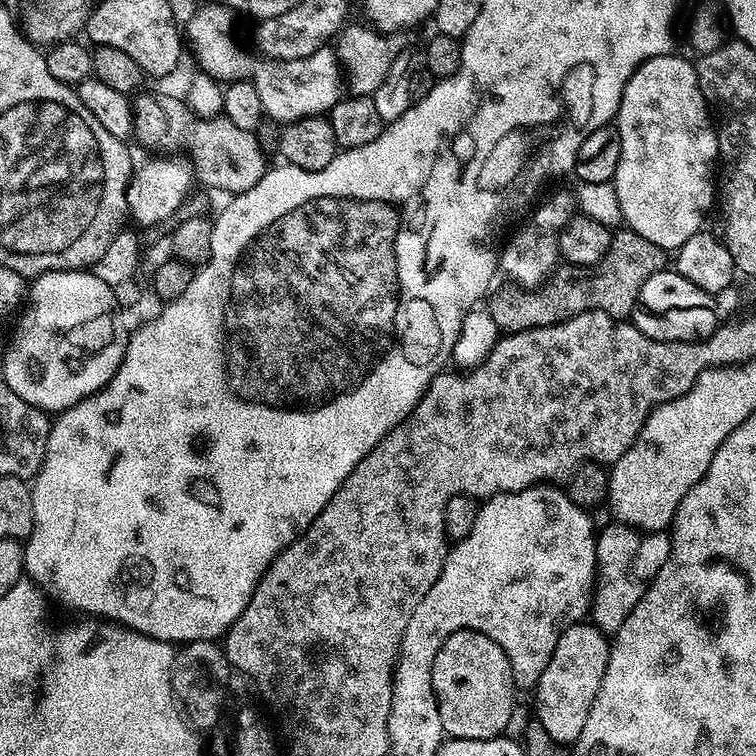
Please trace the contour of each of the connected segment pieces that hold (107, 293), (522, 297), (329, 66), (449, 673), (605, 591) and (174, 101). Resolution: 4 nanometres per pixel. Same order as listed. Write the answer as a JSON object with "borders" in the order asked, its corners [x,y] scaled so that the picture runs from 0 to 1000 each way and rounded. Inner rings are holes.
{"borders":[[[[122,357],[57,360],[41,372],[34,386],[34,401],[25,414],[21,440],[5,466],[3,501],[24,526],[65,548],[78,548],[87,540],[123,524],[151,500],[164,472],[172,439],[161,434],[149,380],[126,365]]],[[[820,304],[811,311],[807,331],[802,331],[790,349],[778,354],[737,353],[718,376],[706,381],[679,374],[673,374],[672,381],[657,380],[649,388],[643,409],[667,442],[746,429],[771,413],[804,413],[816,421],[831,421],[841,407],[844,389],[854,368],[866,360],[880,358],[878,339],[880,329],[865,325],[865,320],[849,315],[849,310]]],[[[284,3],[267,7],[249,26],[246,53],[247,57],[249,53],[254,57],[254,69],[272,99],[282,101],[286,104],[282,107],[286,108],[333,107],[341,126],[347,128],[351,155],[372,167],[388,164],[399,156],[429,153],[439,147],[440,140],[452,130],[452,91],[443,67],[434,66],[427,71],[389,77],[388,81],[332,74],[312,54],[312,48],[307,44],[307,24],[307,12],[292,3]]],[[[620,831],[606,833],[585,849],[579,860],[579,870],[574,870],[571,882],[571,911],[579,929],[579,944],[585,950],[589,970],[599,979],[647,979],[669,970],[669,955],[675,955],[677,938],[684,935],[685,911],[683,898],[677,894],[675,870],[653,849],[653,844],[643,844],[643,839],[628,836]]],[[[807,690],[792,700],[788,710],[788,776],[783,780],[782,824],[800,839],[813,839],[839,802],[844,802],[849,772],[841,769],[836,758],[836,745],[841,741],[841,729],[847,725],[848,705],[831,693]]],[[[206,122],[184,127],[175,132],[175,172],[177,185],[188,194],[197,196],[201,201],[245,201],[258,237],[265,237],[275,249],[287,249],[291,254],[302,254],[300,257],[331,251],[331,246],[336,246],[348,235],[352,226],[352,204],[344,196],[337,175],[315,172],[315,167],[310,167],[310,161],[304,161],[294,151],[266,151],[249,139],[247,131],[239,128],[237,132],[233,127],[210,127]]]]}

